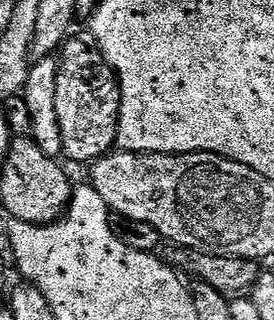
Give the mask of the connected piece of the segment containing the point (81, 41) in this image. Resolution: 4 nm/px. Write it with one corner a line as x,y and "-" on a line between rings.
68,37
61,47
57,78
57,116
63,150
75,162
94,163
116,145
119,136
121,92
115,75
98,42
90,37

